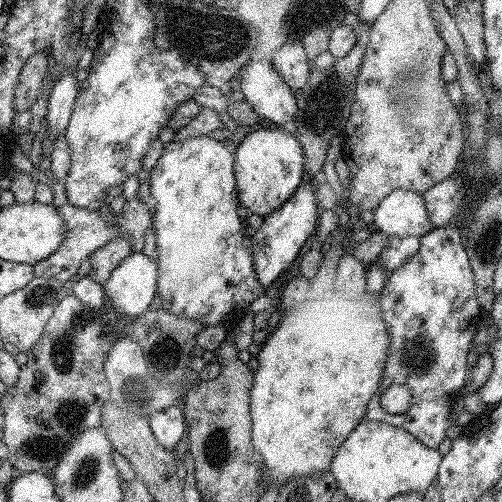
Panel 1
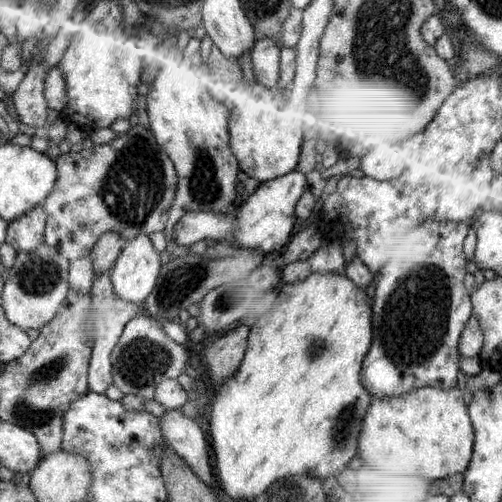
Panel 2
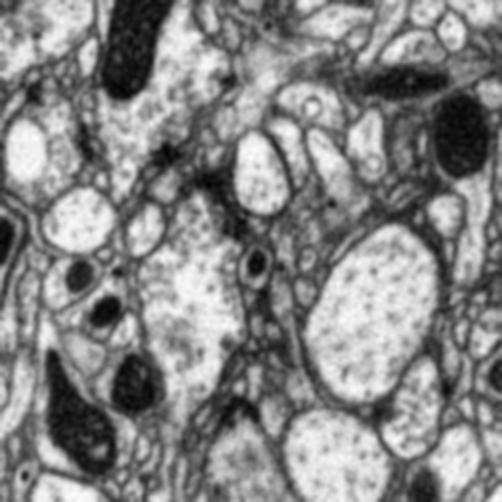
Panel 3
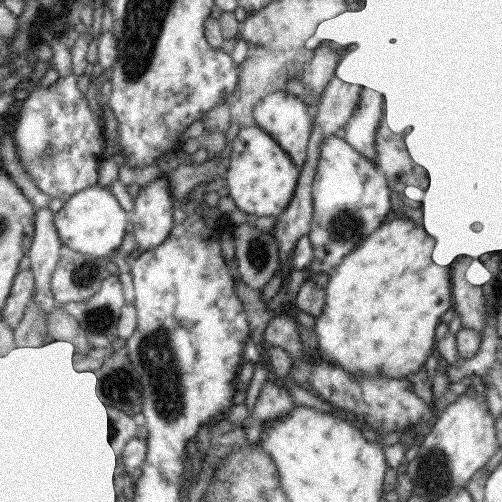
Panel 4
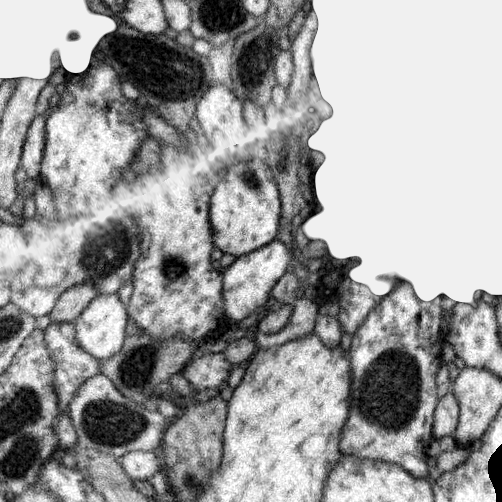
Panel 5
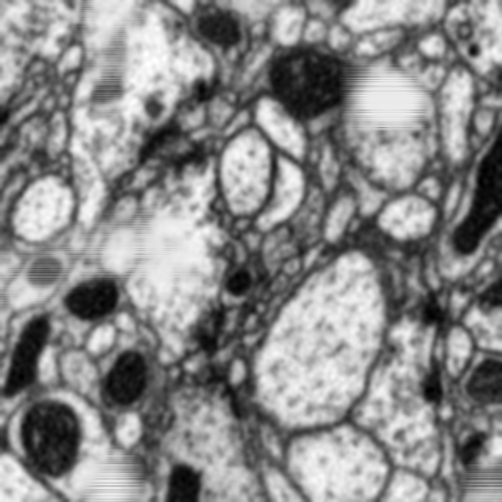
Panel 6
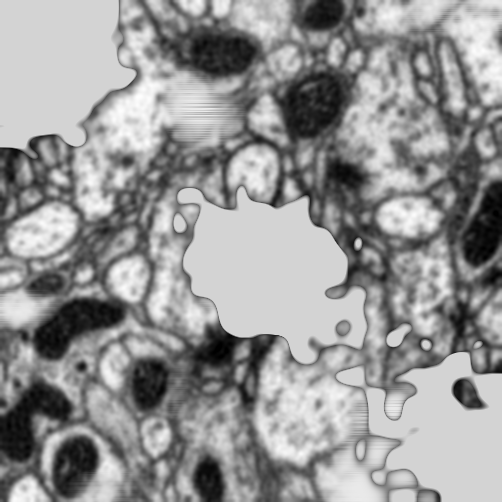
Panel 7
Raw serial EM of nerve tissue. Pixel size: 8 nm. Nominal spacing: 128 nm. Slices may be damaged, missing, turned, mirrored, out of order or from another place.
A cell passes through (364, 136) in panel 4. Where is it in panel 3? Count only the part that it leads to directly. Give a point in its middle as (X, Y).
(365, 140)

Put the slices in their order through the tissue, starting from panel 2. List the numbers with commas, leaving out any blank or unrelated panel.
2, 5, 1, 7, 6, 3, 4

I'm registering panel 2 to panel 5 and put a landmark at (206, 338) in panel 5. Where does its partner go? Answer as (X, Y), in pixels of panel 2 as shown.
(236, 266)

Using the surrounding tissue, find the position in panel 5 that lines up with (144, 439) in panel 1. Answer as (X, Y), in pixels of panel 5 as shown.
(113, 470)

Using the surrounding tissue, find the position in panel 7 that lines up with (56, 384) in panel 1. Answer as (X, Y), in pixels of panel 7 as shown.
(44, 380)

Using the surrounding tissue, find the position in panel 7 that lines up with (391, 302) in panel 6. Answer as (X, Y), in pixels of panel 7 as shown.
(409, 301)

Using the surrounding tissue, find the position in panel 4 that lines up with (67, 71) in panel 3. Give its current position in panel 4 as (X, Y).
(76, 71)

